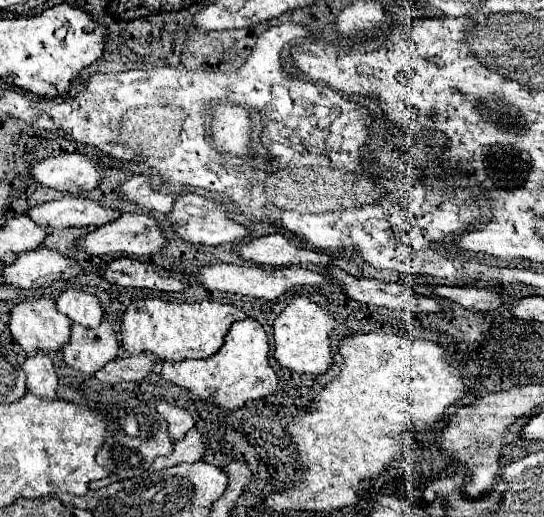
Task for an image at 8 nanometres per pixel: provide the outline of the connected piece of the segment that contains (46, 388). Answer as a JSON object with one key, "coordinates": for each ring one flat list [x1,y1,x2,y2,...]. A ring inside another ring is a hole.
{"coordinates":[[37,353,33,357,27,357,21,363,21,369,27,375,27,391,35,393,43,401,55,401,57,399,57,375,53,371,53,361,45,353]]}

